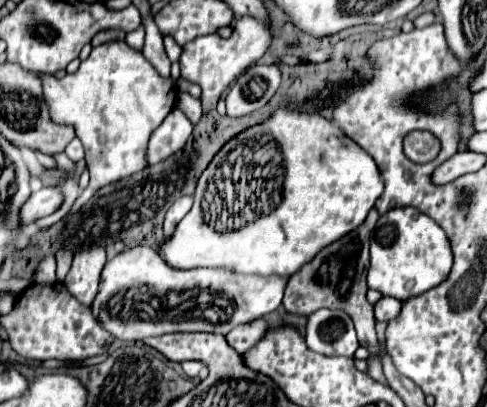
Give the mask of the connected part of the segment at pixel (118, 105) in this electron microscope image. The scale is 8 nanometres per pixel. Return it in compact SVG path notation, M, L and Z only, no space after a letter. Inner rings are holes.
M106 42L92 48L92 54L80 64L74 74L66 74L64 78L56 78L50 74L36 74L42 82L42 98L48 106L50 120L56 124L66 124L76 130L76 136L82 140L86 148L86 164L90 166L90 184L82 192L80 198L88 200L98 188L122 180L130 174L136 174L144 168L144 154L148 148L148 140L152 130L166 118L166 114L174 108L176 92L172 80L162 80L152 64L142 56L142 52L130 48L126 42Z

